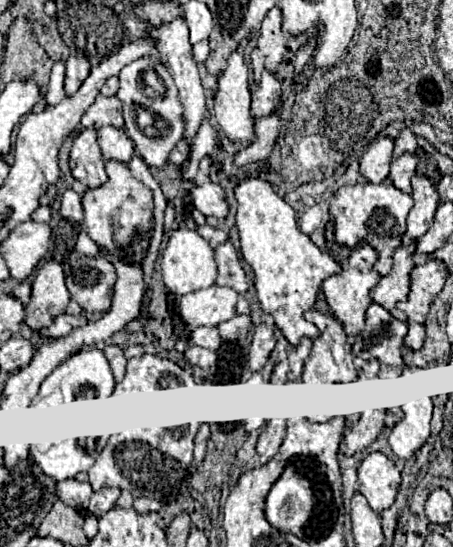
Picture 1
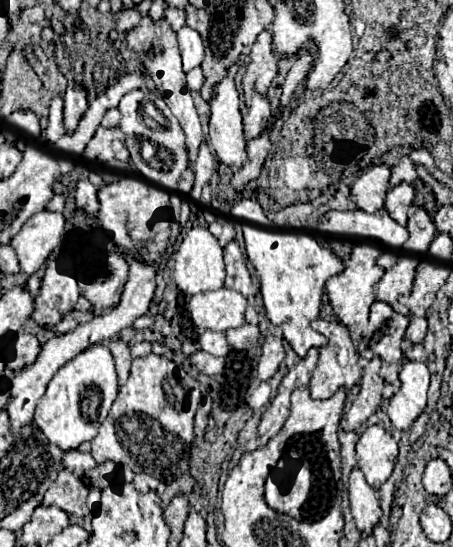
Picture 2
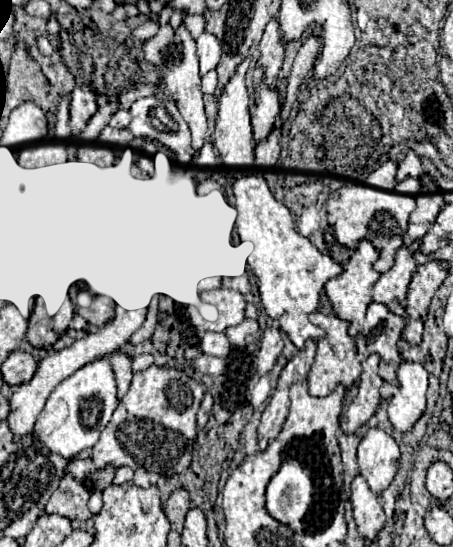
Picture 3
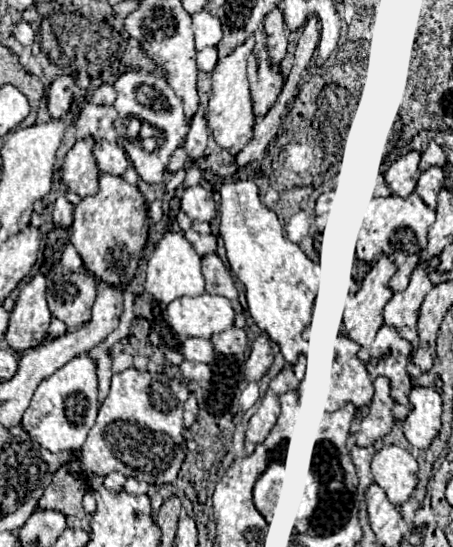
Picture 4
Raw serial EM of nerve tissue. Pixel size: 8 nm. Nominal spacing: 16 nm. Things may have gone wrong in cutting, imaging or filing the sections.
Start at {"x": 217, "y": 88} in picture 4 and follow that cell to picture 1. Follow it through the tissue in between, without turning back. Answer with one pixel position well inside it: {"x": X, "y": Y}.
{"x": 233, "y": 105}

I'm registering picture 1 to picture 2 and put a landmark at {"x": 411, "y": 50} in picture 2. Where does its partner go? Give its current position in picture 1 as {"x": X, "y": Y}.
{"x": 411, "y": 28}

